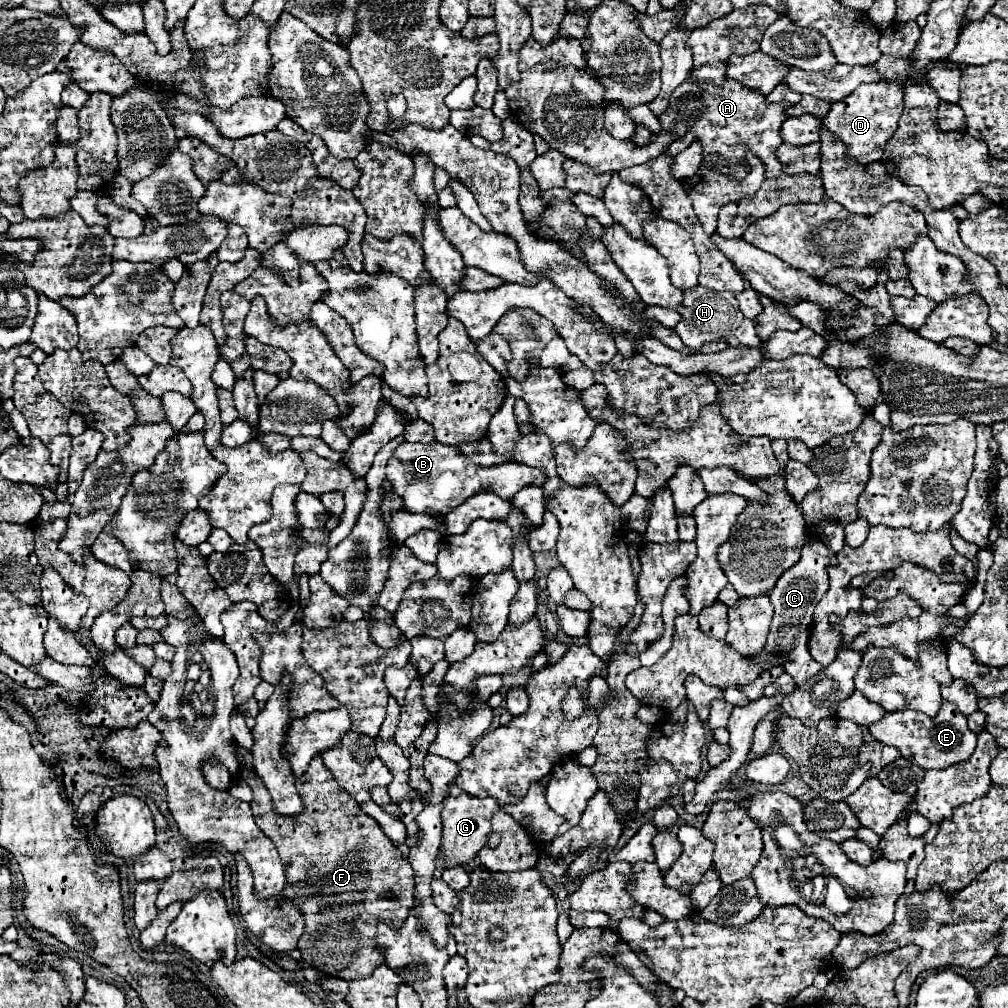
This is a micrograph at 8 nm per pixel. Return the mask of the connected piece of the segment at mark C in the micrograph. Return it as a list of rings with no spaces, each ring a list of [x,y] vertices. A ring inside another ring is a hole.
[[[814,539],[814,543],[806,543],[802,547],[800,561],[794,567],[790,567],[788,571],[784,571],[776,587],[770,591],[770,601],[774,605],[774,619],[770,625],[766,651],[784,653],[788,657],[788,661],[784,663],[784,671],[796,681],[798,687],[802,687],[810,677],[814,677],[816,673],[824,669],[818,661],[812,659],[808,651],[808,635],[810,635],[810,625],[812,625],[812,613],[820,597],[828,591],[826,563],[834,563],[830,555],[834,553],[830,553],[828,547],[820,539]]]

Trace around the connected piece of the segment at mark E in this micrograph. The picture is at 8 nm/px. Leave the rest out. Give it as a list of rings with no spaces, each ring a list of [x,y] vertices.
[[[942,701],[940,711],[934,717],[928,717],[918,711],[898,711],[886,713],[882,721],[868,727],[874,739],[880,743],[894,745],[900,755],[922,769],[944,769],[968,759],[968,755],[976,747],[976,733],[972,733],[966,725],[966,717],[956,711],[950,701]]]

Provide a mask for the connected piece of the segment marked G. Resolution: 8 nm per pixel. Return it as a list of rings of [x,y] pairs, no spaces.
[[[456,783],[450,785],[450,795],[442,803],[442,847],[446,851],[446,867],[454,867],[454,863],[468,863],[488,841],[488,835],[492,833],[490,819],[500,809],[498,801],[494,797],[474,797],[462,791]]]

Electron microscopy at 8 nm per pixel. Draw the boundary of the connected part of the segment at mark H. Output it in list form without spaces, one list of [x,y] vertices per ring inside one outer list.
[[[702,285],[684,291],[684,301],[682,301],[682,307],[678,309],[678,313],[682,315],[682,323],[678,323],[676,333],[684,341],[684,345],[688,345],[694,351],[698,351],[698,347],[702,347],[708,341],[730,337],[744,319],[744,315],[738,311],[738,301],[734,297],[734,293],[710,291]]]

